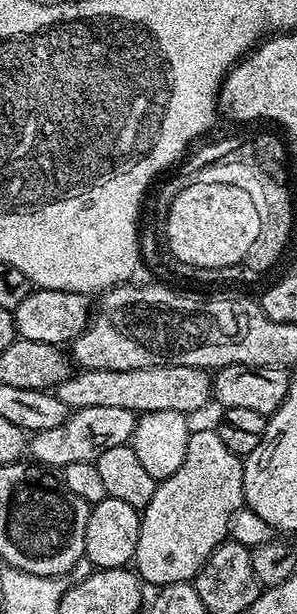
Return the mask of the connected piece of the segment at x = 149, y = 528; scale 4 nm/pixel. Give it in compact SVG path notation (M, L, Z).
M191 430L184 465L180 465L180 469L176 469L172 477L161 480L155 486L152 501L141 512L140 537L136 541L132 567L143 584L155 583L155 588L161 589L169 583L191 582L198 576L210 554L227 542L232 517L244 507L242 465L240 456L232 453L232 449L228 449L228 445L220 441L217 430Z

